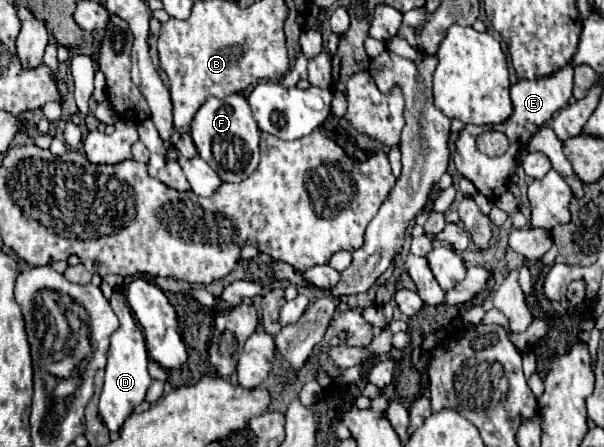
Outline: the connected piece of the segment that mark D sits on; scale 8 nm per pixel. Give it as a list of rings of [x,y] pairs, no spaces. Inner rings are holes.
[[[115,291],[109,301],[111,301],[115,315],[121,321],[121,327],[111,337],[111,351],[109,351],[109,359],[107,359],[107,367],[105,367],[105,385],[103,385],[99,399],[99,415],[111,431],[119,431],[123,421],[129,417],[129,413],[133,413],[133,409],[145,399],[145,393],[151,385],[151,377],[147,371],[149,355],[147,355],[147,347],[145,347],[145,335],[143,335],[139,323],[135,323],[135,319],[133,319],[125,293]]]

